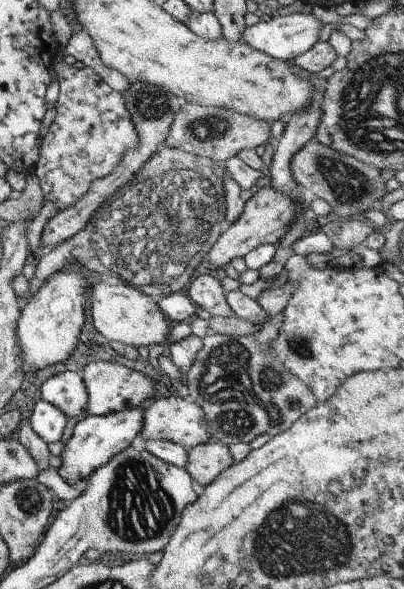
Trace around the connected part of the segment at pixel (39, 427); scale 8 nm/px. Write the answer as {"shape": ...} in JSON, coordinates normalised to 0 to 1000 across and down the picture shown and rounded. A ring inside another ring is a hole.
{"shape":[[[94,677],[82,691],[79,703],[72,703],[69,718],[74,727],[114,752],[144,750],[153,744],[163,706],[134,693],[129,686]]]}

